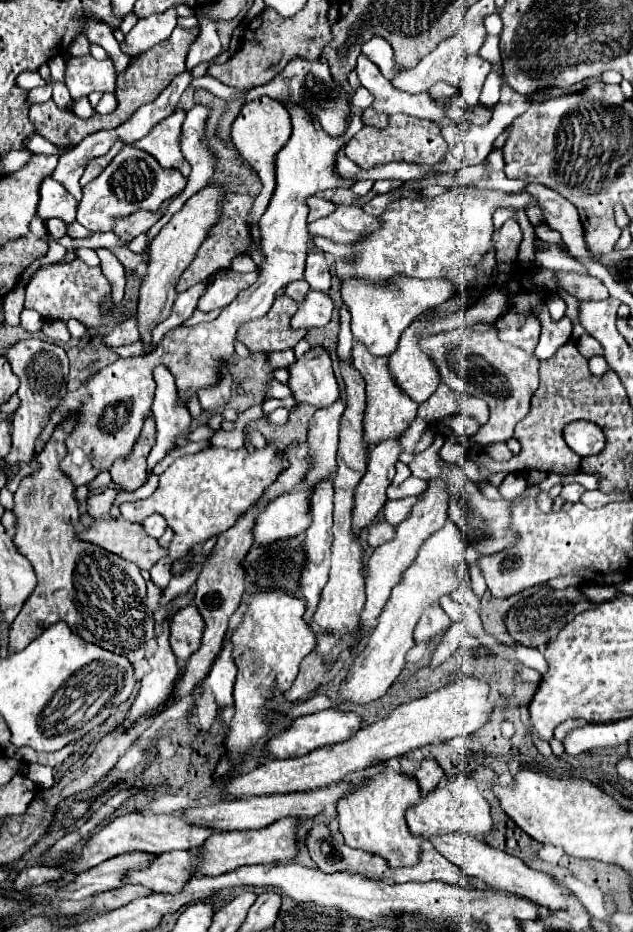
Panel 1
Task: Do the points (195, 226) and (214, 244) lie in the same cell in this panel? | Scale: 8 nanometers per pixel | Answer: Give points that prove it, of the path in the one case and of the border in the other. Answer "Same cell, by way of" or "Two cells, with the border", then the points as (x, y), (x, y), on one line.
Two cells, with the border (195, 253), (197, 253), (197, 249), (201, 246), (202, 240), (206, 239), (206, 232), (209, 232), (209, 229), (213, 227), (213, 225), (218, 221)

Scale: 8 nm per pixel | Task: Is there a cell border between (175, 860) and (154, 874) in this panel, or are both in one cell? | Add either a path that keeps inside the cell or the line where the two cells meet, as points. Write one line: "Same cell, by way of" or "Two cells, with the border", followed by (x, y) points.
Same cell, by way of (167, 867)

